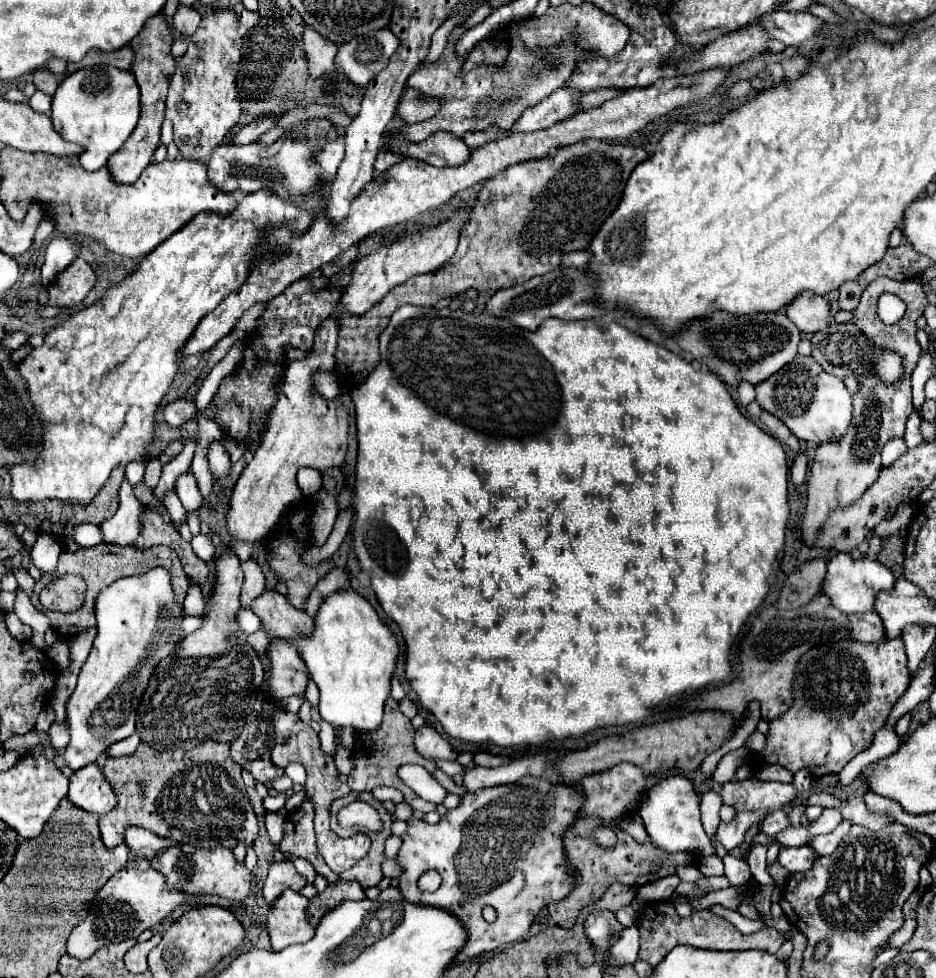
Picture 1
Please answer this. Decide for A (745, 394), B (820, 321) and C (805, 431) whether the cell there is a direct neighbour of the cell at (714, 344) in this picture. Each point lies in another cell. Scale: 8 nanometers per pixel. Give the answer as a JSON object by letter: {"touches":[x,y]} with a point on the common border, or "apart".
{"A":{"touches":[744,380]},"B":{"touches":[793,323]},"C":{"touches":[776,372]}}

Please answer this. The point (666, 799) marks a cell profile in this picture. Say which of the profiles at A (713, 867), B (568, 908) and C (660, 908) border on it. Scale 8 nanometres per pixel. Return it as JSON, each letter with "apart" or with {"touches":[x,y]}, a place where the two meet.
{"A":{"touches":[708,856]},"B":{"touches":[668,851]},"C":"apart"}

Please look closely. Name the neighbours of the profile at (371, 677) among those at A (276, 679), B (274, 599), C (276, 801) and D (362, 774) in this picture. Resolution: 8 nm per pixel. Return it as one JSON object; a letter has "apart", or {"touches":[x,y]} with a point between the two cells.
{"A":{"touches":[302,659]},"B":{"touches":[305,635]},"C":"apart","D":{"touches":[380,724]}}

